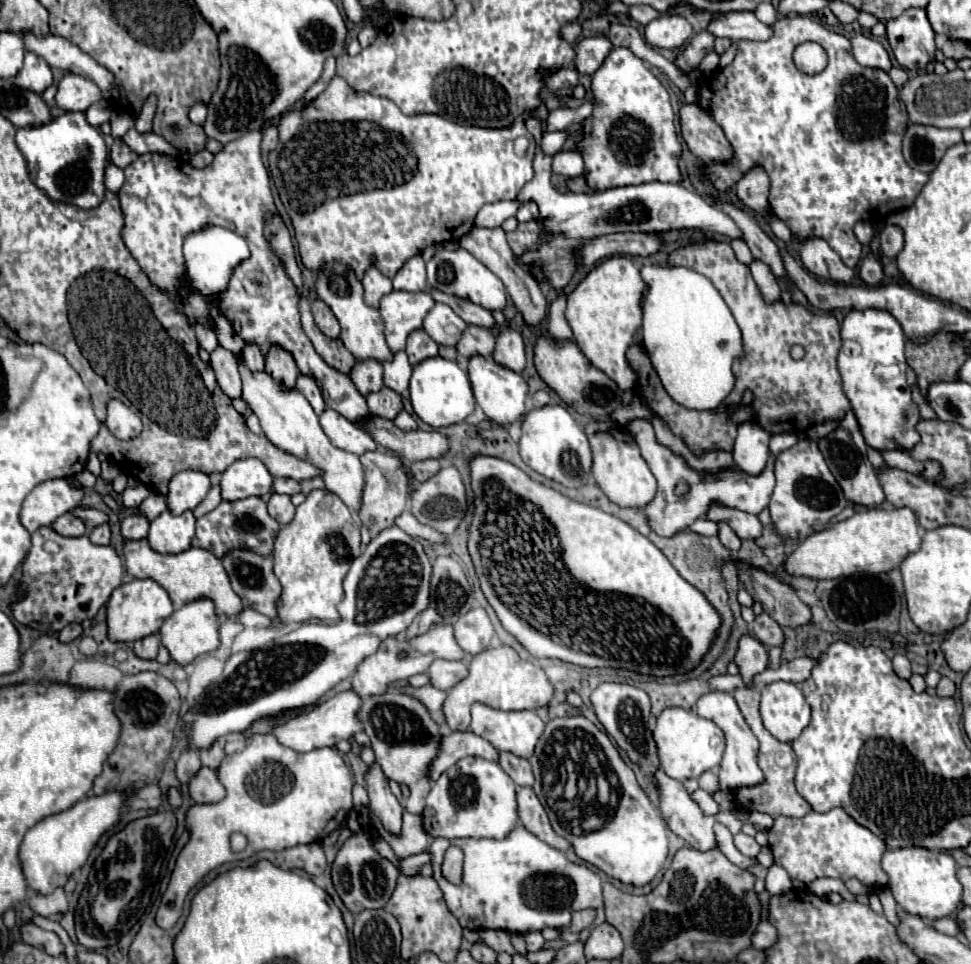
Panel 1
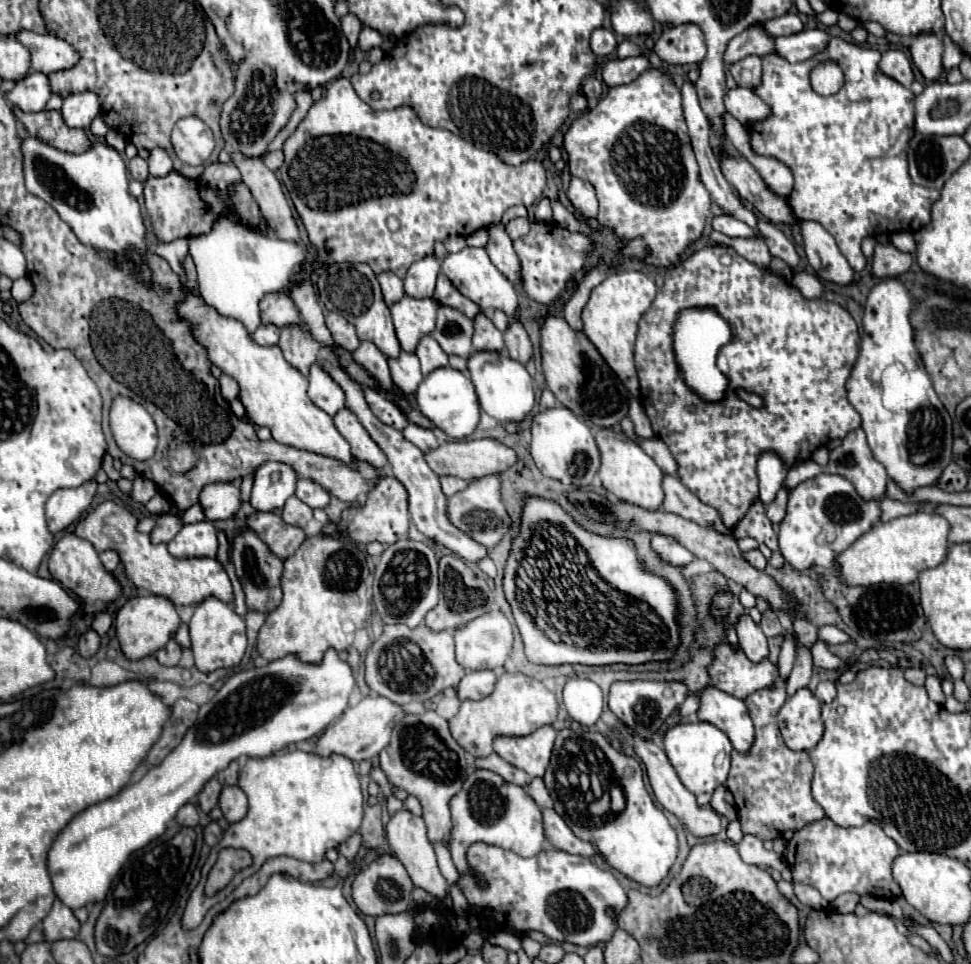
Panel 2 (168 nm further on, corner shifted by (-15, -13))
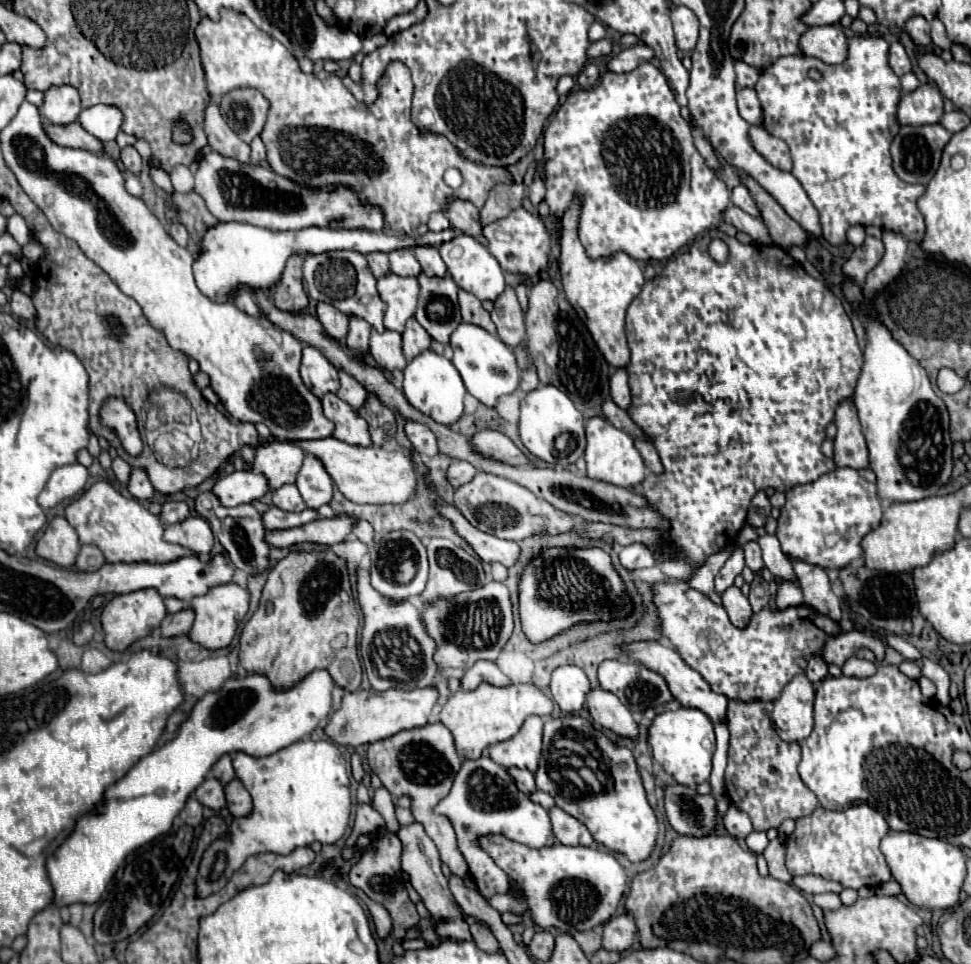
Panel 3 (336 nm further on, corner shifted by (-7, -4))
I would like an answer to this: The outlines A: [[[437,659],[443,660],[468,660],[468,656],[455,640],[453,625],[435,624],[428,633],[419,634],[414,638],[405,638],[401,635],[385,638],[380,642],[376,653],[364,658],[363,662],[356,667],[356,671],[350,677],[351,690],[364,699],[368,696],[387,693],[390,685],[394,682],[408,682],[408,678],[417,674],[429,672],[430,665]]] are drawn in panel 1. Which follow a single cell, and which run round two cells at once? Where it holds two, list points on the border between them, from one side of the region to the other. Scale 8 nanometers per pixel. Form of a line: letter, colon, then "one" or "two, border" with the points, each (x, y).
A: one

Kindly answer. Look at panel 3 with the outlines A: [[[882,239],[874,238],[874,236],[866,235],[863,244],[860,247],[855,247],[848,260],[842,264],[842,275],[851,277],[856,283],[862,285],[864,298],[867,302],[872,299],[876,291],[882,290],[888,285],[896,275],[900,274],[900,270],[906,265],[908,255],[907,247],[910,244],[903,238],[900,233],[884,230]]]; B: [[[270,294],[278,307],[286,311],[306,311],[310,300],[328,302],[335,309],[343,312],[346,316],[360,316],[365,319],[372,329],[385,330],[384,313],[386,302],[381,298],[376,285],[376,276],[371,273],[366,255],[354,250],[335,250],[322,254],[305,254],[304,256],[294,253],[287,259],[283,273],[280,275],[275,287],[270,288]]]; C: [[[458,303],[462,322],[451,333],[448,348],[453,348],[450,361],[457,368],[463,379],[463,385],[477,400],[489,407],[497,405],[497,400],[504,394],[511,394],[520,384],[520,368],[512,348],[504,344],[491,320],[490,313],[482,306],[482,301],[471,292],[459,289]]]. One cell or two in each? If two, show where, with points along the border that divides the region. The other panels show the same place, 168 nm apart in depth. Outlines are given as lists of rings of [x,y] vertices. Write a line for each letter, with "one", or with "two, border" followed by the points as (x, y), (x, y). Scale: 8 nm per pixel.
A: two, border (882, 239), (882, 256), (866, 274), (863, 285)
B: two, border (303, 256), (301, 273), (309, 300)
C: two, border (462, 321), (480, 325), (495, 334)

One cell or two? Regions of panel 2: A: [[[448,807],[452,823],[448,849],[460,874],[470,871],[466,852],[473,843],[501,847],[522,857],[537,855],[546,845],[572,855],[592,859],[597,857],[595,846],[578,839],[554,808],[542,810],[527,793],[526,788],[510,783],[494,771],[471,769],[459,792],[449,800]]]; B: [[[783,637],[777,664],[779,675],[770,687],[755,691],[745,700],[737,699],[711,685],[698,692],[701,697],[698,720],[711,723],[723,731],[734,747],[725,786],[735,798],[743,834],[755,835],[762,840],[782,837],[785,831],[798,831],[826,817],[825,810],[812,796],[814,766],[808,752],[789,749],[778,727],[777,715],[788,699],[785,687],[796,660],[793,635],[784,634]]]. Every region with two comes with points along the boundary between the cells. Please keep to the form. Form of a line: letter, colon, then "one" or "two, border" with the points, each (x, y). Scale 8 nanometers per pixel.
A: two, border (542, 810), (542, 829), (547, 844)
B: two, border (744, 700), (744, 705), (748, 710), (754, 729), (754, 741), (746, 753), (733, 750)

